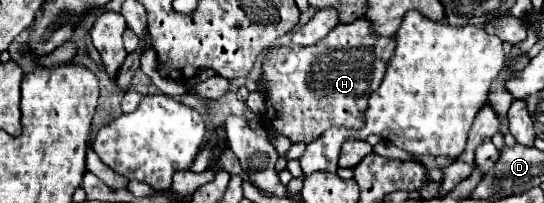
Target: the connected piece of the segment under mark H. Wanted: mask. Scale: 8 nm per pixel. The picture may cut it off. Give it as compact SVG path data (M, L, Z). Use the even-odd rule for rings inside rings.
M360 17L354 23L336 25L322 41L310 47L294 43L282 43L272 47L262 59L262 79L266 81L266 113L262 125L274 131L274 135L290 139L290 143L316 141L330 127L362 129L368 97L370 93L374 93L374 89L378 89L386 73L386 61L394 55L394 45L396 43L392 37L374 35L370 23Z

